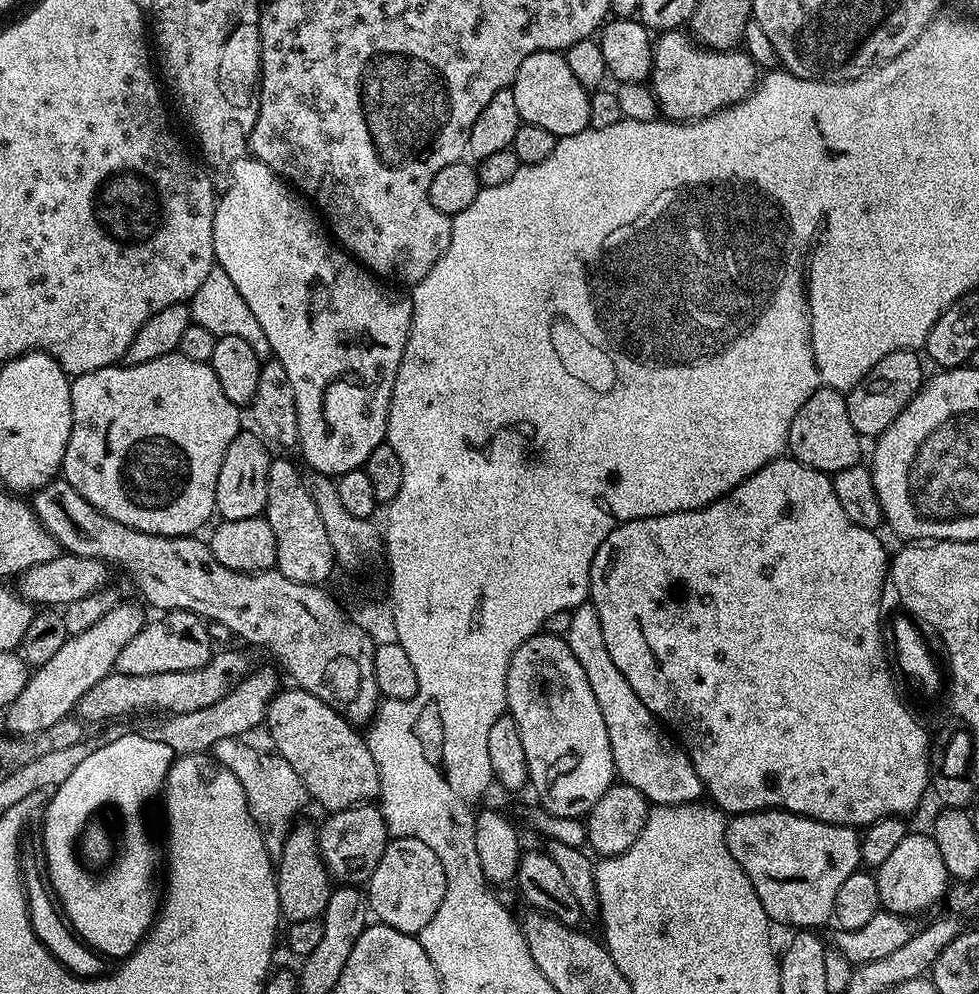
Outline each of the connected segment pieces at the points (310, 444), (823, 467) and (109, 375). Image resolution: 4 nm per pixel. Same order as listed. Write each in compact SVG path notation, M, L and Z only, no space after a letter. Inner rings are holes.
M241 158L232 161L231 172L232 181L229 182L225 192L223 189L214 214L216 264L222 270L226 270L230 282L234 282L234 286L238 286L238 294L242 294L246 306L250 306L254 318L258 318L258 326L262 326L262 331L266 334L266 342L270 342L272 356L278 362L282 362L282 366L290 378L290 386L294 386L294 402L298 414L298 452L304 455L306 462L304 464L322 475L338 478L350 470L363 468L372 451L379 444L385 443L388 435L388 407L392 401L394 378L398 374L398 366L402 362L402 354L408 341L408 331L412 325L411 299L407 295L399 296L398 293L391 292L391 290L396 290L373 276L360 261L352 259L330 235L329 229L322 223L321 217L297 195L287 180L283 180L277 172L270 170L270 166L266 166L255 158Z
M819 388L810 394L810 398L802 402L802 410L794 414L794 422L790 422L787 451L791 459L819 472L835 474L861 463L860 444L862 437L854 430L854 422L850 422L848 397L832 388Z
M177 350L162 358L154 358L154 362L90 370L90 374L71 377L71 381L72 429L70 442L66 442L63 479L67 480L70 486L74 486L74 490L78 490L78 494L82 494L86 502L90 502L102 514L122 522L122 526L142 530L151 536L190 536L199 533L199 528L216 512L216 487L218 470L222 470L222 458L226 458L226 450L230 450L230 442L234 442L234 438L242 431L241 409L232 404L230 398L226 398L226 393L218 383L218 374L214 374L211 363L194 362Z

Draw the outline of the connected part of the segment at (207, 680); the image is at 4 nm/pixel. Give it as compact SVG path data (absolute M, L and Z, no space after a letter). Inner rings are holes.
M220 651L213 655L210 662L206 662L206 666L194 670L170 670L170 674L122 674L114 670L102 678L102 682L94 682L94 686L86 690L83 698L76 703L74 712L89 725L116 722L119 716L190 714L190 710L206 710L206 706L214 706L214 702L227 695L249 671L250 665L242 653Z

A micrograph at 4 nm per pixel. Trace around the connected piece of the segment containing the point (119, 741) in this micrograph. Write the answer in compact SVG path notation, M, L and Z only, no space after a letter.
M125 731L118 738L114 738L108 744L100 744L93 747L90 758L82 758L78 762L78 770L66 778L59 788L51 793L52 801L47 801L43 809L44 816L44 856L36 860L40 867L40 872L27 873L26 895L28 897L28 915L32 917L32 929L36 931L39 938L50 950L50 954L57 962L63 964L70 972L75 972L77 976L91 978L101 975L105 971L103 960L116 960L123 962L136 951L144 942L148 930L152 926L158 911L158 888L156 892L156 848L152 845L152 840L148 837L148 832L144 829L144 807L148 804L148 799L152 795L159 793L164 786L164 780L168 776L168 771L172 765L174 754L166 742L153 740L151 735L135 736L132 732Z

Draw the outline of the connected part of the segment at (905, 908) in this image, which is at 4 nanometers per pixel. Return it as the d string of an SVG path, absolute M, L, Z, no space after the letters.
M909 831L902 842L891 852L890 858L875 869L878 882L880 906L883 911L893 912L905 918L915 917L915 912L924 912L945 899L950 887L950 877L946 862L942 862L942 853L938 851L938 842L927 832Z

